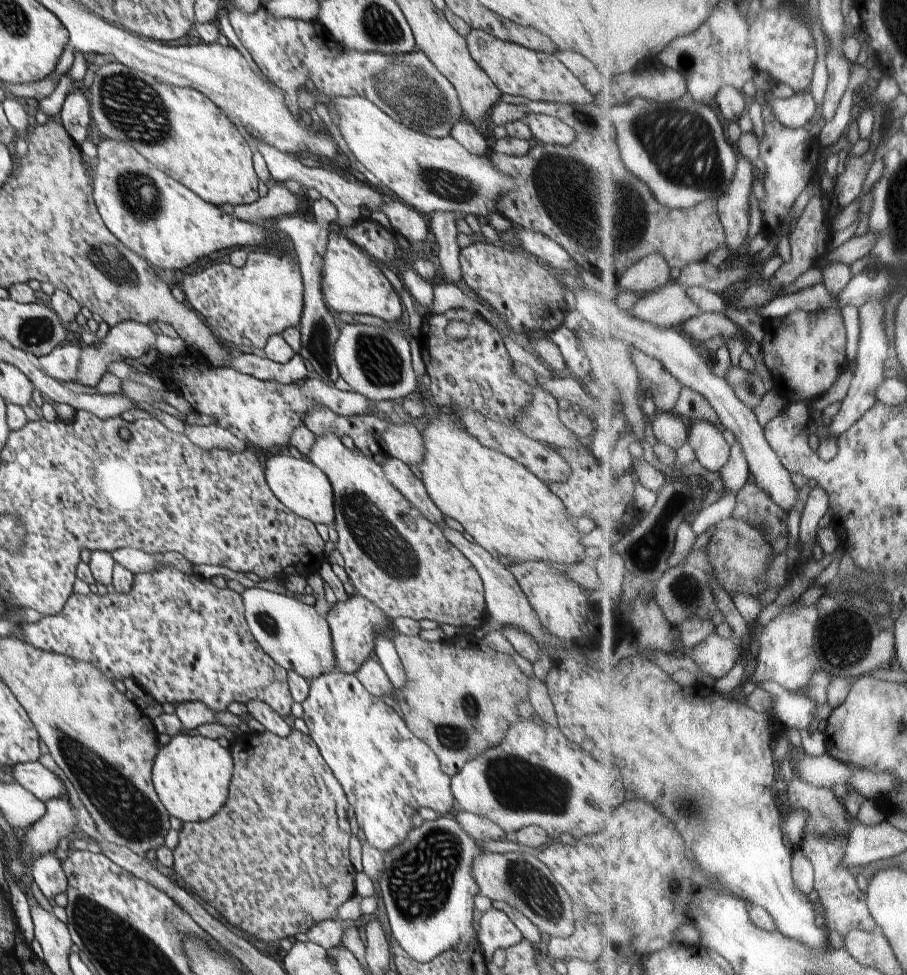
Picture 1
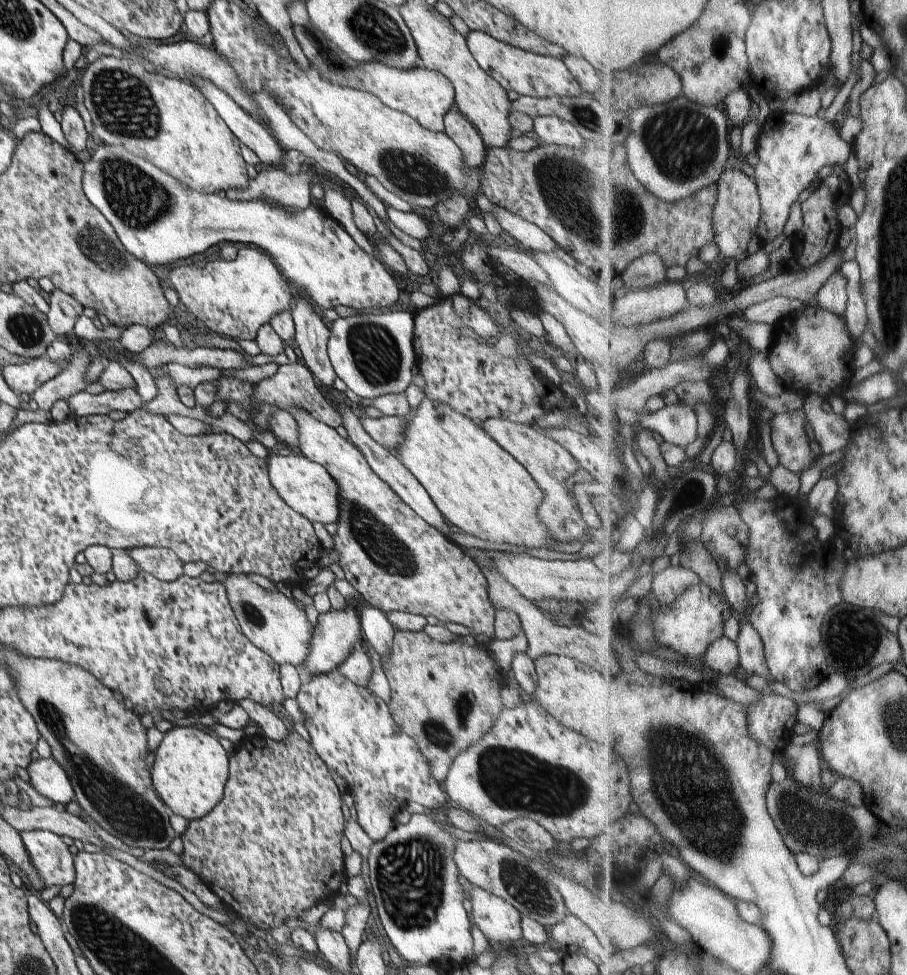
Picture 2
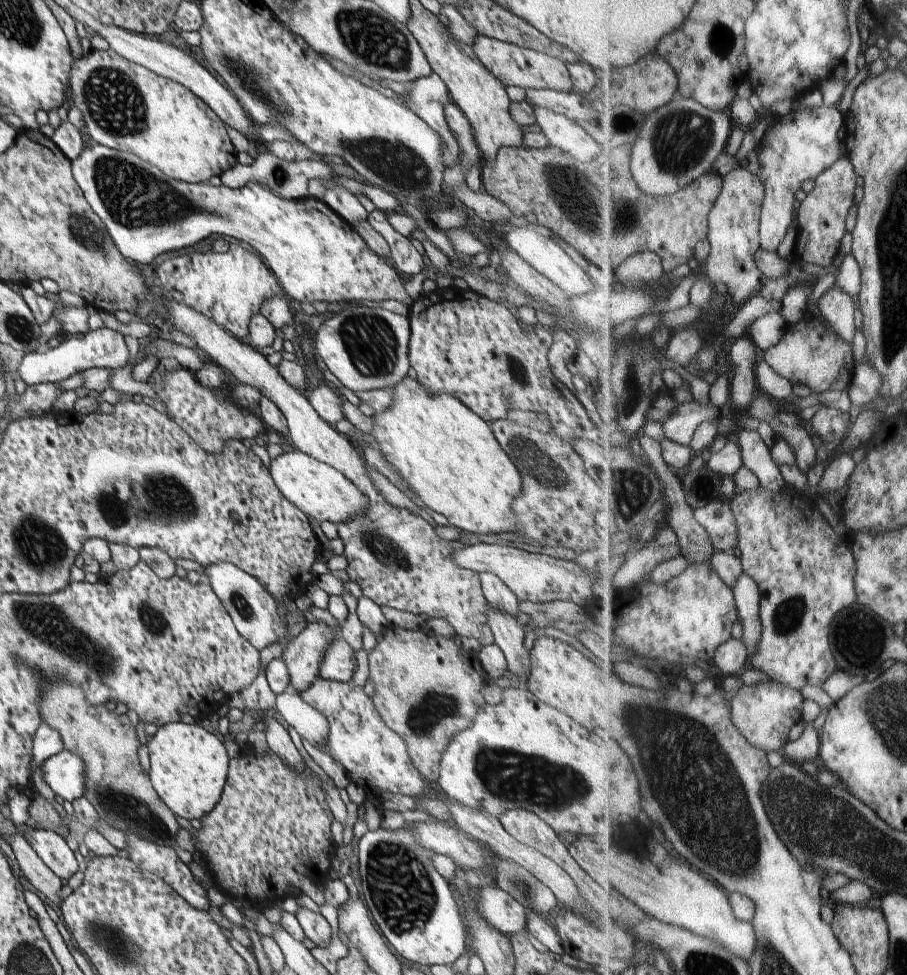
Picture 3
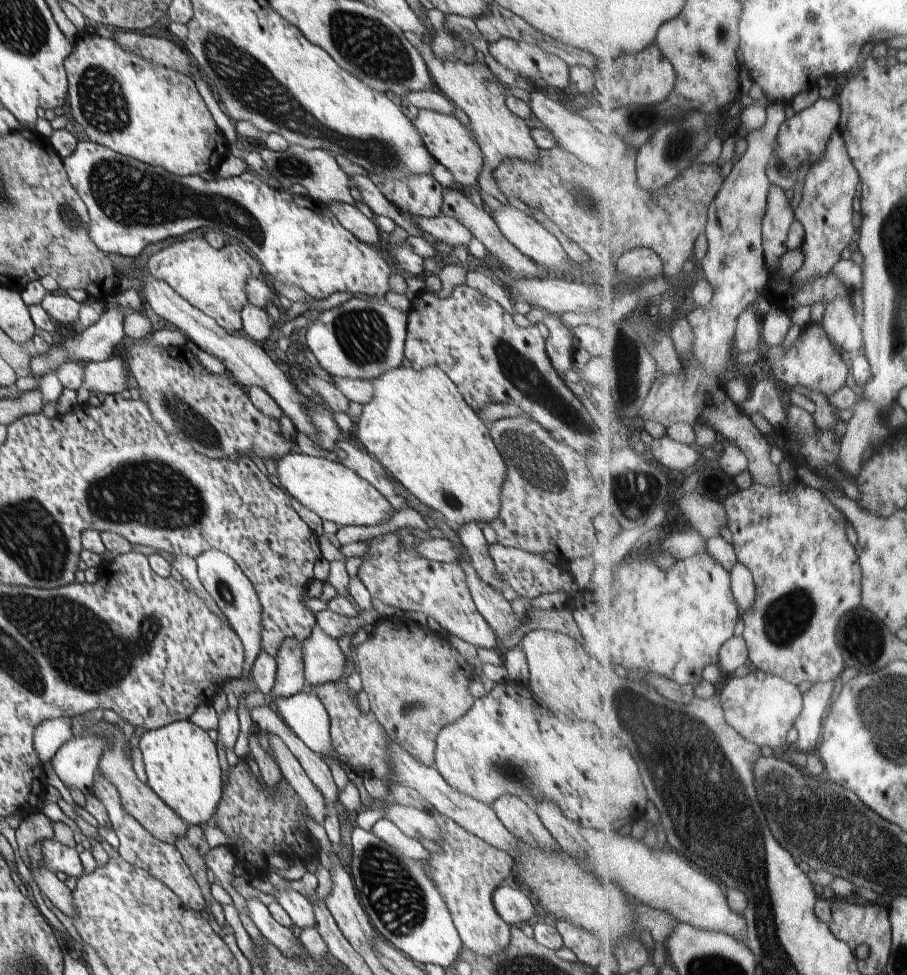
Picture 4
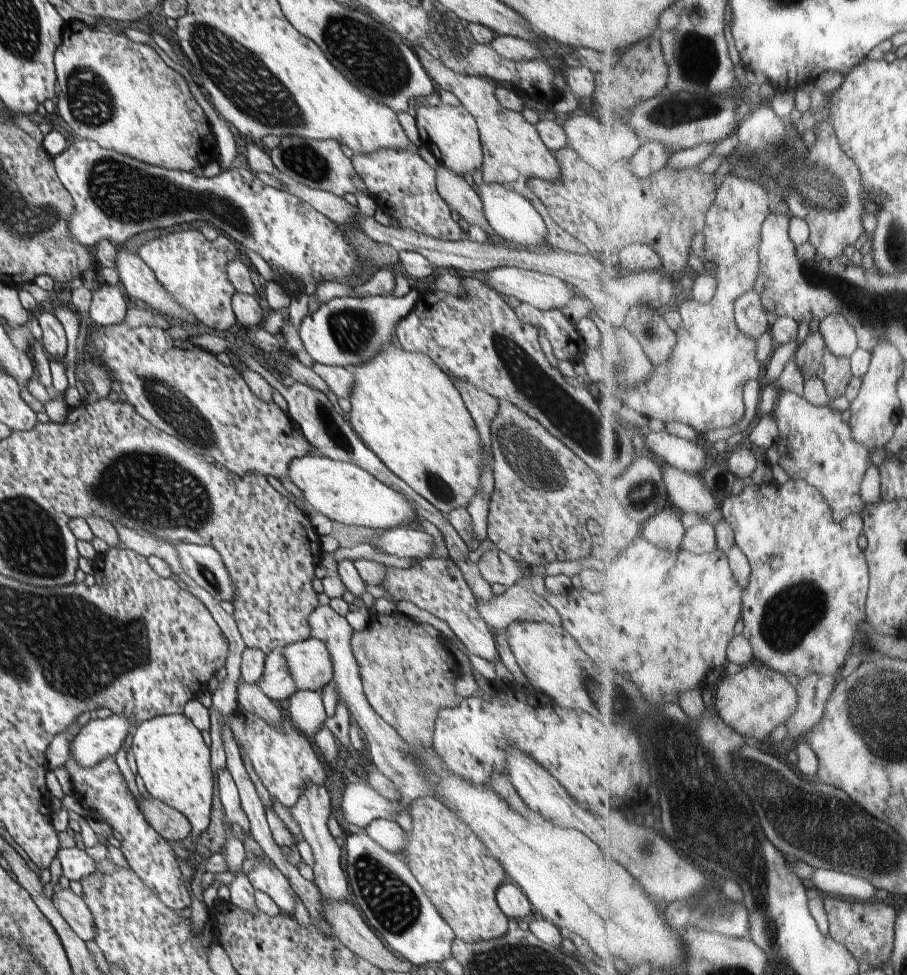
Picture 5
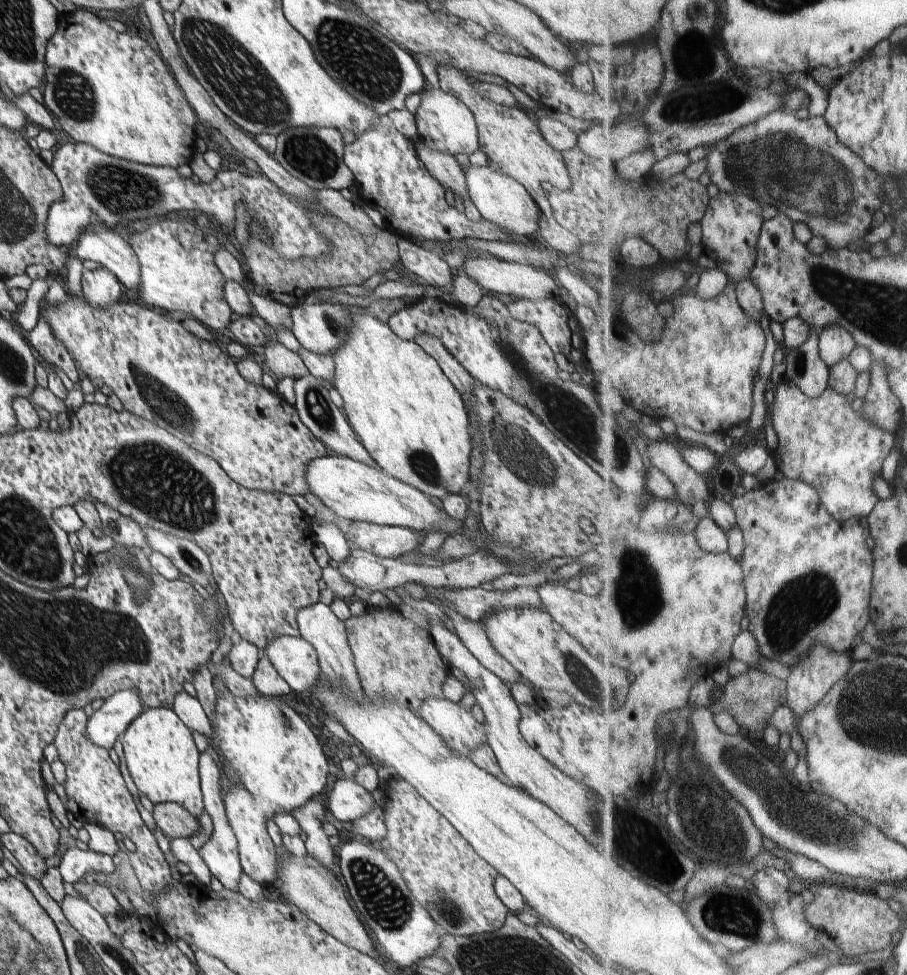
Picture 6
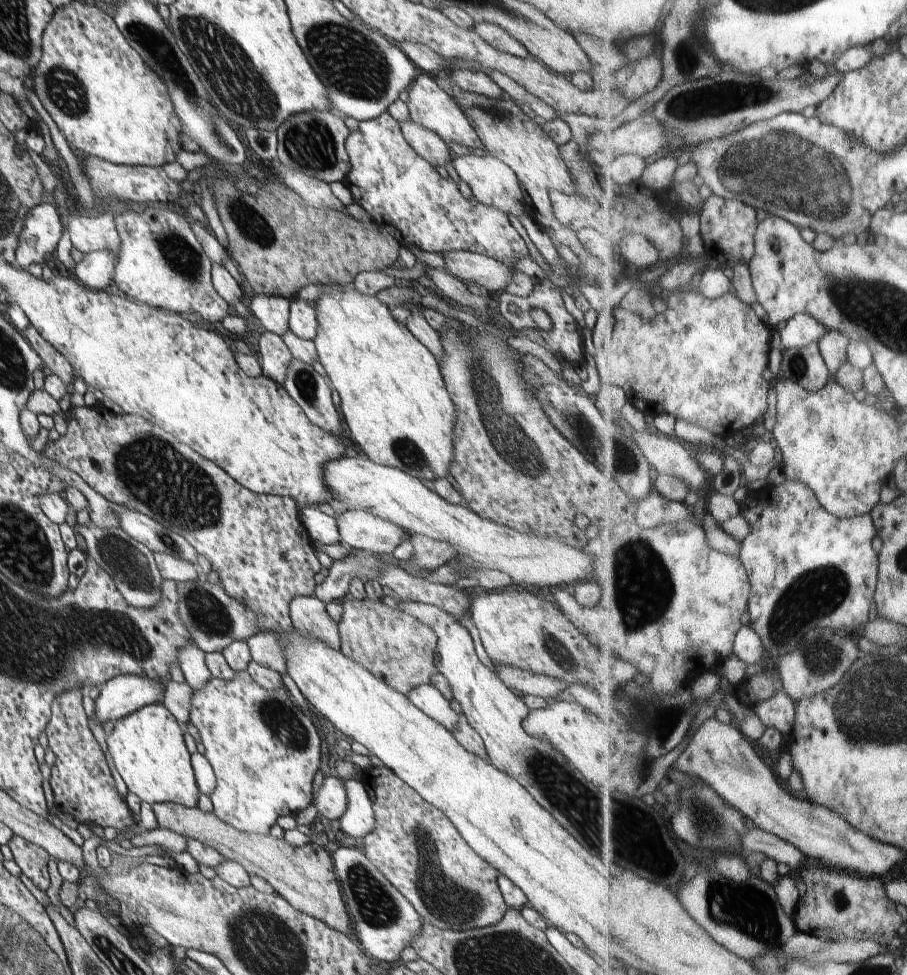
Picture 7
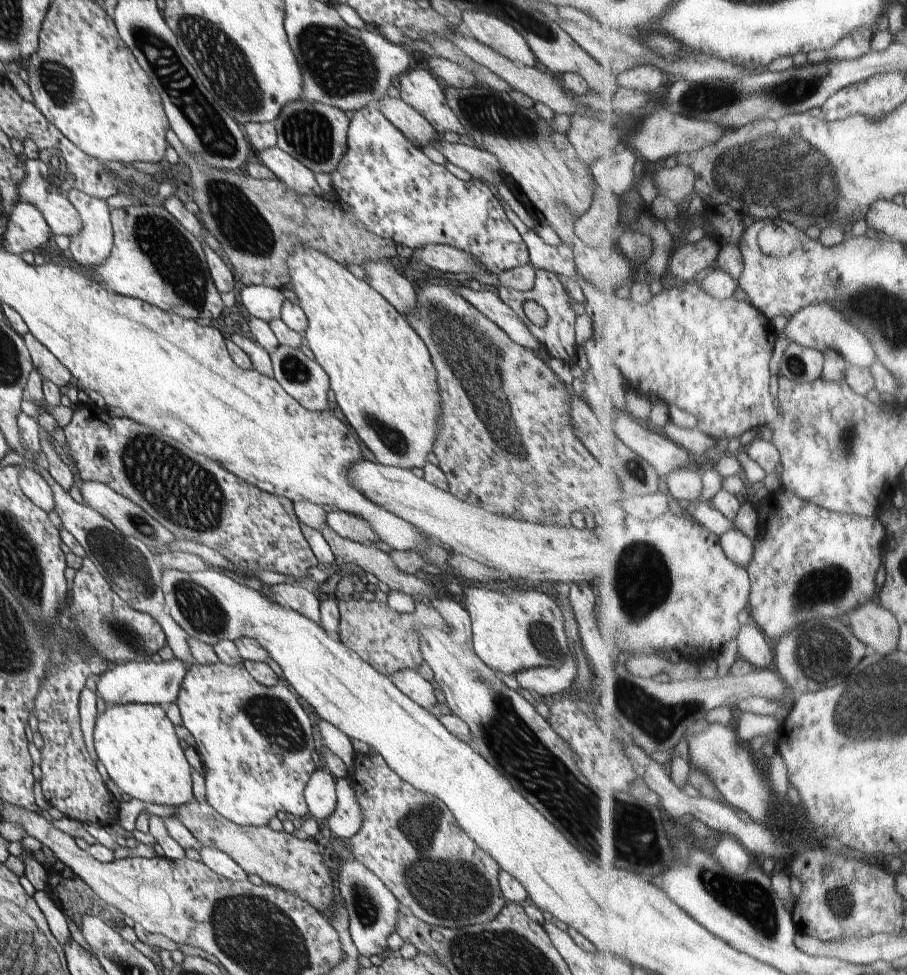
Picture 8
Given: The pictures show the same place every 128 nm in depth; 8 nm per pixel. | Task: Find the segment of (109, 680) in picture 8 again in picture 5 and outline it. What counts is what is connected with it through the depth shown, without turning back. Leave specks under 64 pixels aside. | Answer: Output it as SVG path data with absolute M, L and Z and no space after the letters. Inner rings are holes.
M113 714L106 719L90 719L71 740L71 756L84 768L96 766L108 757L114 758L132 725L131 715Z

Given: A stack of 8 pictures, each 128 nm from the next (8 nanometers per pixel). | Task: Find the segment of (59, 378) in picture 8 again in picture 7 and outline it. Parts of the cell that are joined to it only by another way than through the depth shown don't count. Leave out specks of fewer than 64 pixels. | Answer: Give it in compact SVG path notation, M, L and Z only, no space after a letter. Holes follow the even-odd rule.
M32 324L23 332L30 346L38 353L43 360L44 370L54 373L65 385L71 387L76 378L74 367L70 361L52 346Z

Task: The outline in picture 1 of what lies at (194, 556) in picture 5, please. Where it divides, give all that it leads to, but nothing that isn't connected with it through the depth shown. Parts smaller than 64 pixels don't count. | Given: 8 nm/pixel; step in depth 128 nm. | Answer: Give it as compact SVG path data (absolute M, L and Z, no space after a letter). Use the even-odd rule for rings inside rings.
M247 588L240 594L250 632L258 641L259 646L277 665L288 672L296 671L296 674L308 681L336 670L337 662L334 658L332 635L327 618L322 617L314 605L306 605L296 598L259 588Z

